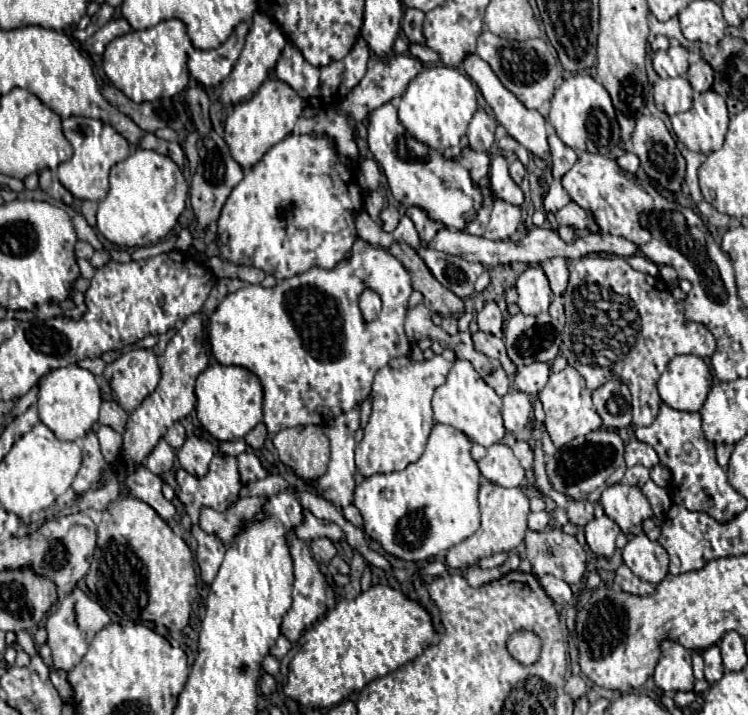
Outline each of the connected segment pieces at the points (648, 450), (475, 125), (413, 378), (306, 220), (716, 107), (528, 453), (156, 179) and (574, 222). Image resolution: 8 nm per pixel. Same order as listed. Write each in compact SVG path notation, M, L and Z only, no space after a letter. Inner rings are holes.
M631 439L625 445L625 465L633 467L633 465L645 465L647 469L655 467L659 463L659 457L655 453L653 447L649 447L647 443L641 443L637 439Z
M477 109L467 129L469 147L473 151L489 151L491 145L495 143L495 129L497 129L495 117L489 115L485 109Z
M445 349L431 361L411 361L407 357L391 359L373 381L373 413L363 429L363 441L355 449L355 465L363 477L375 473L393 473L415 463L425 449L427 437L433 429L431 397L445 381L447 371L455 361L455 353Z
M289 135L285 137L281 143L277 143L275 147L271 147L263 159L243 177L243 181L231 191L231 195L227 197L223 209L221 209L221 215L217 219L217 245L219 245L219 251L221 251L221 259L229 261L229 263L235 263L235 265L251 265L251 267L257 267L261 271L265 271L267 275L273 275L277 281L281 279L287 279L287 277L293 277L293 275L299 275L299 273L305 273L307 269L311 267L323 267L323 269L333 269L339 261L347 259L349 257L349 251L351 251L351 245L357 237L357 229L355 229L355 215L359 213L359 209L363 207L363 199L365 199L365 193L363 189L357 185L357 177L353 171L349 171L339 159L337 159L337 151L335 151L335 145L325 139L325 137L315 137L315 135Z
M709 89L707 93L697 93L693 107L685 113L671 117L673 131L677 139L691 151L711 153L723 145L729 113L725 99Z
M517 441L517 443L513 445L513 453L515 453L515 457L521 461L521 465L523 465L525 469L531 469L531 467L533 467L533 451L531 451L529 443Z
M139 147L125 161L111 167L109 193L99 201L96 228L111 243L121 247L153 245L165 239L175 227L179 215L185 210L188 192L185 177L171 157Z
M573 201L567 207L563 207L561 211L557 211L555 219L559 225L569 225L573 229L587 229L589 227L587 213L579 205L575 205Z

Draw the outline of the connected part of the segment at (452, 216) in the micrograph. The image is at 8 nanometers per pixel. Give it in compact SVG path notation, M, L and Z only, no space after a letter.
M383 103L369 115L367 125L367 143L375 161L383 169L393 197L403 205L417 205L429 213L431 219L441 221L449 229L463 229L481 209L483 197L481 187L477 187L467 169L461 167L455 159L445 159L439 151L413 139L401 125L397 117L397 107L393 103Z

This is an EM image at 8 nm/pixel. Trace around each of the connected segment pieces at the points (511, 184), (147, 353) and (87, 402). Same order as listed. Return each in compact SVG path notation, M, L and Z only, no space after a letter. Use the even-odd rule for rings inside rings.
M493 157L491 161L491 169L489 169L489 179L491 179L491 191L495 195L495 199L507 201L511 205L521 207L523 205L523 191L519 189L519 185L511 179L509 175L509 163L505 161L505 157Z
M131 349L109 363L109 369L113 371L111 389L127 413L135 411L156 389L161 377L157 361L157 355L151 349Z
M69 365L63 369L51 371L41 383L39 383L39 419L55 433L61 441L75 441L85 437L93 423L99 419L99 407L101 407L101 391L91 371L81 369L77 365Z

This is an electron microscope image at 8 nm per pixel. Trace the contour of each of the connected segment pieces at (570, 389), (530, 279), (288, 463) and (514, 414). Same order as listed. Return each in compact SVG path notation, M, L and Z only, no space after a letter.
M567 365L559 373L551 373L545 389L539 391L539 399L541 399L543 409L545 409L545 425L547 425L549 437L557 449L563 447L565 443L569 443L571 439L587 435L603 425L601 417L597 415L597 411L593 407L591 391L585 387L585 381L579 375L579 371L573 369L571 365Z
M529 267L525 273L521 273L515 287L519 291L517 305L525 315L539 315L549 309L551 289L541 267Z
M319 425L283 429L273 437L279 461L303 481L315 481L327 471L329 439Z
M511 391L507 393L507 397L503 397L503 425L507 431L511 433L519 433L523 431L533 415L533 405L531 405L531 397L527 393L519 393L519 391Z

